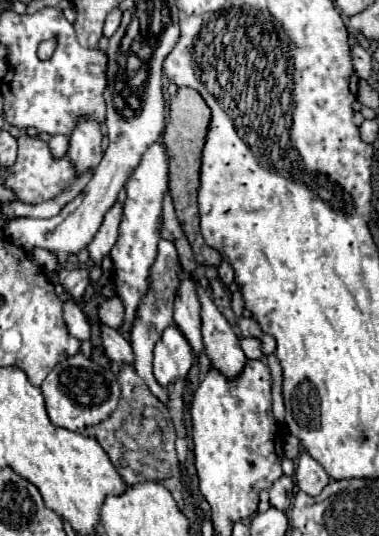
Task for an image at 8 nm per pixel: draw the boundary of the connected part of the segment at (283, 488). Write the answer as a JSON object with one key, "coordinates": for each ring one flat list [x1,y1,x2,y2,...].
{"coordinates":[[283,475,281,479,277,479,273,483,273,487,269,489,269,497,271,497,271,505,281,509,281,511,287,511,289,505,291,505,291,489,293,489,293,479]]}

